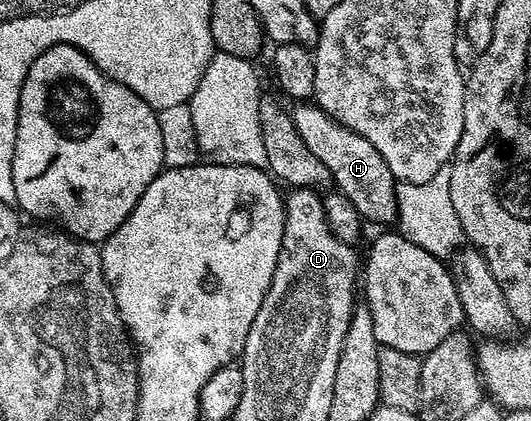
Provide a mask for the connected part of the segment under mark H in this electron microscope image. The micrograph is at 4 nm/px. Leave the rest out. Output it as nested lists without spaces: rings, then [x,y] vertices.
[[[301,103],[292,108],[293,124],[300,139],[310,154],[325,166],[326,172],[335,181],[336,190],[347,197],[362,217],[373,223],[389,223],[396,218],[395,201],[396,179],[387,169],[380,153],[366,138],[359,137],[354,131],[334,122],[328,114],[316,104]]]

